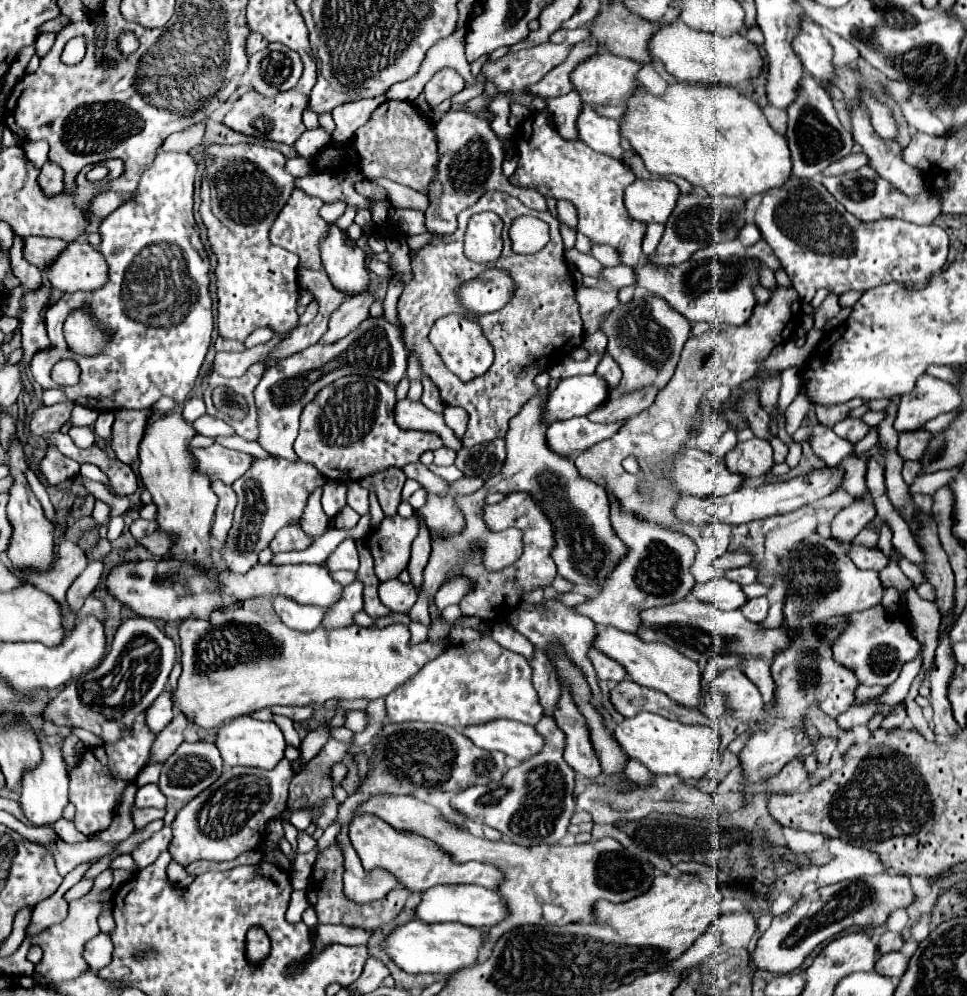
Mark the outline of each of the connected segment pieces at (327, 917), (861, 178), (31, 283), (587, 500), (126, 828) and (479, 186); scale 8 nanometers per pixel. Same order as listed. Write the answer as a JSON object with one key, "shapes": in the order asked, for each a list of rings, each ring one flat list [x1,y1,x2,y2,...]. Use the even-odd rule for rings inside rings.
{"shapes":[[[338,845,328,847,314,863,312,879,308,883,308,899,312,907,318,913,320,923,334,923,334,925,346,925,346,927,362,927,362,929,376,929,386,923,390,923,404,909,404,903,410,895,410,891,404,887,397,887,390,891,382,900,360,905,346,899,342,893,342,853]],[[868,165,838,177,822,177,822,185,832,193,832,197,838,203,846,207,846,211,850,211,860,221,878,221,884,217,896,217,916,225,930,225,940,215,940,205,938,205,940,201,934,191,918,197,906,197,904,193,894,189,888,181,878,177,878,173]],[[14,235,14,243,10,247,10,261,12,261,12,273,20,279,22,289,32,291,38,289,38,285,42,285,42,271,24,259,22,237,18,235]],[[536,395,510,419,510,429,506,433,508,457,502,473,488,479,480,493,482,497,494,491,530,493,540,501,542,509,554,523,556,547,552,551,552,559,558,567,558,575,570,583,600,585,628,549,610,527,608,495,604,487,578,477,578,469,572,459,558,457,558,453,550,453,550,449,546,449,546,431,538,425,538,409,542,409,542,401,546,401,546,397,548,395]],[[130,785,126,791,124,791,124,799,116,811,116,817,112,821,112,825,98,833,96,839,104,841,104,843,112,843,112,845,118,845,120,841,128,839,132,833,134,833,134,825,132,825,132,819,130,819,130,805,134,803,134,795,136,795,136,785]],[[458,111,458,113,448,113,442,121,436,123,436,135,438,135,438,151,440,151,440,163,438,163,438,175,436,179,432,181,432,187,430,187,430,217,428,219,432,225,440,225,442,231,434,231,434,233,440,233,440,235,450,235,448,227,450,227,450,221,454,219,454,227,456,227,456,217,462,209,470,207,472,203,476,203,486,191,490,189,498,189,498,191,504,191,508,195,514,195,518,197,526,207,530,209,536,209,536,211,546,211,546,201,542,195,538,195,536,189,526,189,526,187,518,187,518,185,512,185,508,181,508,177,504,177,502,173,502,161,504,161,504,143,498,139,498,135,492,131,490,127,490,121,484,119,484,117,478,117,476,113,464,113,464,111]]]}

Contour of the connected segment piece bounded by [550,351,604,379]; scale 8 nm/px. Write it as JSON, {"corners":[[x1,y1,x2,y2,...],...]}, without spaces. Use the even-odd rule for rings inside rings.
{"corners":[[596,351,590,353,590,357,586,361,574,361,574,359,566,357,564,361,556,363,550,369,550,377,562,379,562,377,570,377,570,375,592,375,602,357,604,357,604,353,596,353]]}

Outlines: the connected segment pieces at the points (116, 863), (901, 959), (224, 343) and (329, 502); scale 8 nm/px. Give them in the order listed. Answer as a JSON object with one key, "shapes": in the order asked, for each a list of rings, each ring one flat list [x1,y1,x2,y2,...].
{"shapes":[[[120,855,120,857,116,857,110,867,112,867,112,869,128,869,130,873,136,873,136,871,138,871,138,869,136,869,136,861,132,861,130,855]],[[896,951,896,953,884,953,884,955,878,957,874,969,876,969,880,975,898,979,898,977,902,977,902,973,906,973,908,961,910,961,910,959,908,959,904,953,900,953,900,951]],[[222,337,216,339,214,347,216,347,216,351,244,351,244,345,242,343,230,341,230,339,222,339]],[[334,481,334,491,326,491,326,497,324,497,324,511,330,519,334,519,340,513,340,509,346,505,346,491,342,491,342,487,338,487,336,483,340,481]]]}

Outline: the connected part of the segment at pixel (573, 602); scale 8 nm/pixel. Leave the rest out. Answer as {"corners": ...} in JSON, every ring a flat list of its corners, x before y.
{"corners":[[568,591,568,593,556,593,554,597,556,597,558,601,562,601,562,603,566,603,568,607,576,607,576,605,580,605,580,603,586,601,584,595,578,595,578,593,574,593,574,591]]}

